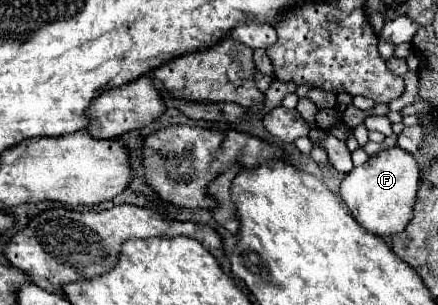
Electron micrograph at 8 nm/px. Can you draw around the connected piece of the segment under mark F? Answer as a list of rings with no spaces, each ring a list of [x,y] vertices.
[[[392,147],[380,151],[378,155],[372,155],[364,165],[354,167],[342,181],[340,195],[348,205],[352,217],[368,233],[378,237],[396,235],[404,231],[404,227],[412,219],[412,205],[416,201],[418,179],[420,179],[420,169],[416,159],[410,153]]]

